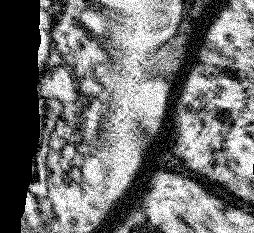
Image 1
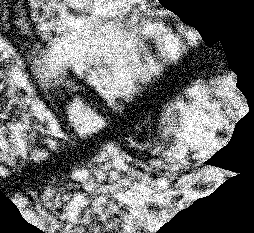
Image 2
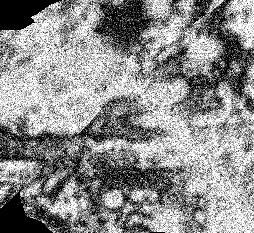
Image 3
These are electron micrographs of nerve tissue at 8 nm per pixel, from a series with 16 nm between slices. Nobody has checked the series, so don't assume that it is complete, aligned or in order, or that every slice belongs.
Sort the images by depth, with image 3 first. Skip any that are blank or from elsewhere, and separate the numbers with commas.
3, 2, 1

